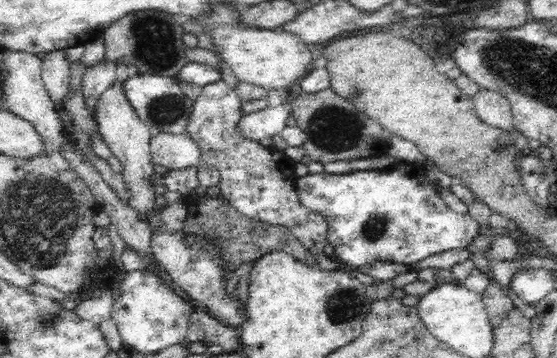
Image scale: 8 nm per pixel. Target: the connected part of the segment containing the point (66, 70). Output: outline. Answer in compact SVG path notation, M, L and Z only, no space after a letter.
M66 49L49 50L42 58L42 79L58 110L69 92L71 78L70 62L65 54Z

